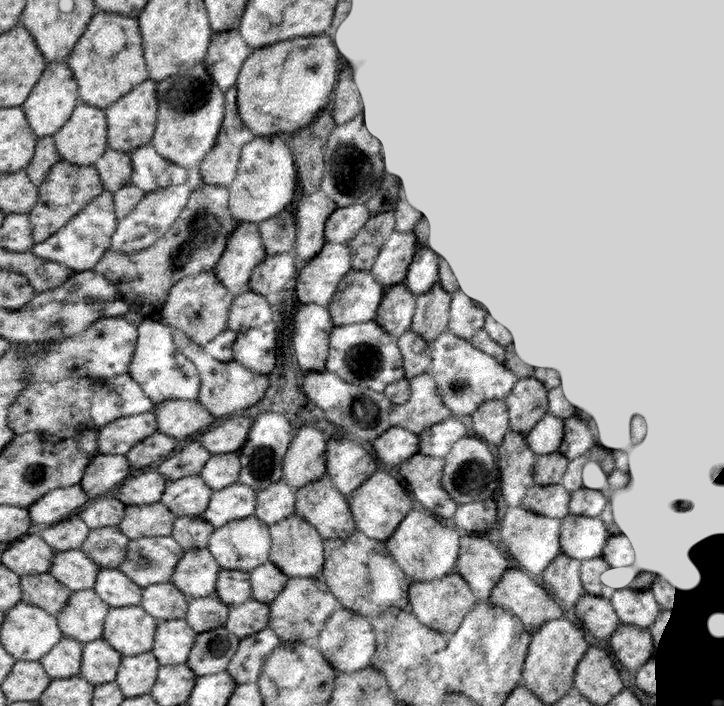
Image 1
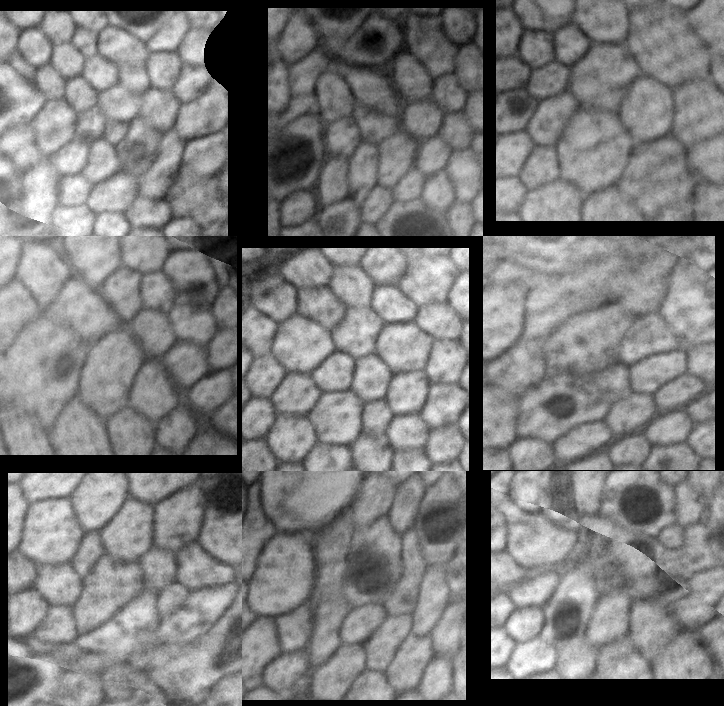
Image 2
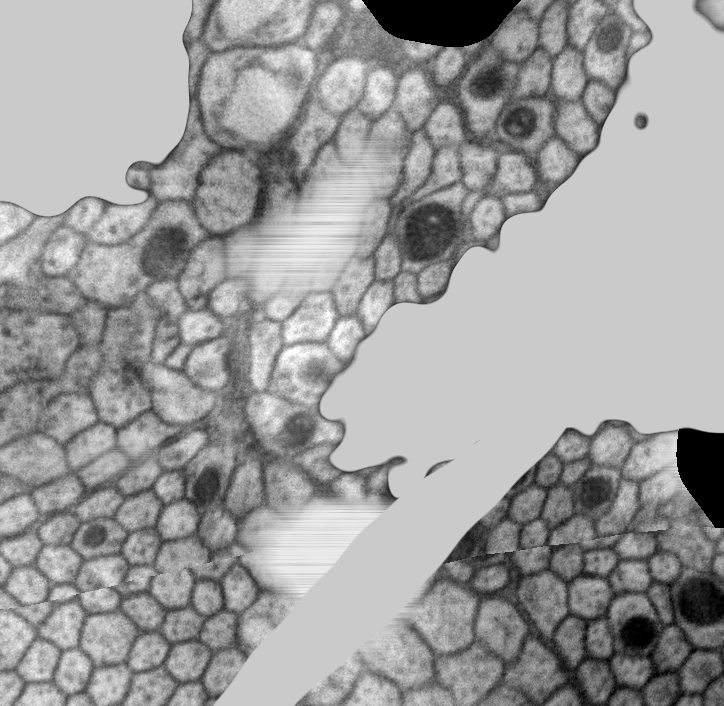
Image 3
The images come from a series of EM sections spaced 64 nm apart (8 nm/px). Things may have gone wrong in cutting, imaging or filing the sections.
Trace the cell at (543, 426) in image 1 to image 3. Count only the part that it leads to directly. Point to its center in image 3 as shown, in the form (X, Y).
(525, 508)

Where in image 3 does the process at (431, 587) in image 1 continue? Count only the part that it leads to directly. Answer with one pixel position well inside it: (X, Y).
(473, 677)

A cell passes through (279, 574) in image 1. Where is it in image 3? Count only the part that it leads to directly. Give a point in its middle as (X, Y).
(241, 591)

